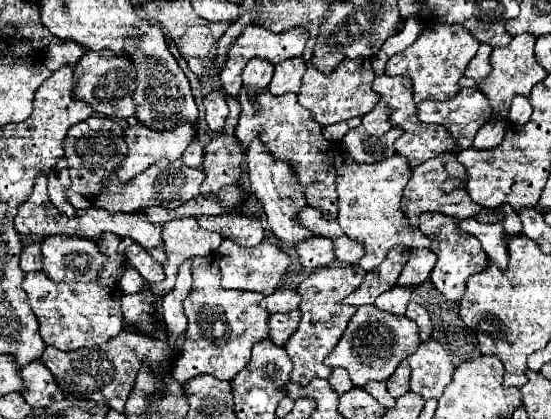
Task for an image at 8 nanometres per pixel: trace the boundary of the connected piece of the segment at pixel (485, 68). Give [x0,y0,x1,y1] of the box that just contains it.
[464,43,492,82]

